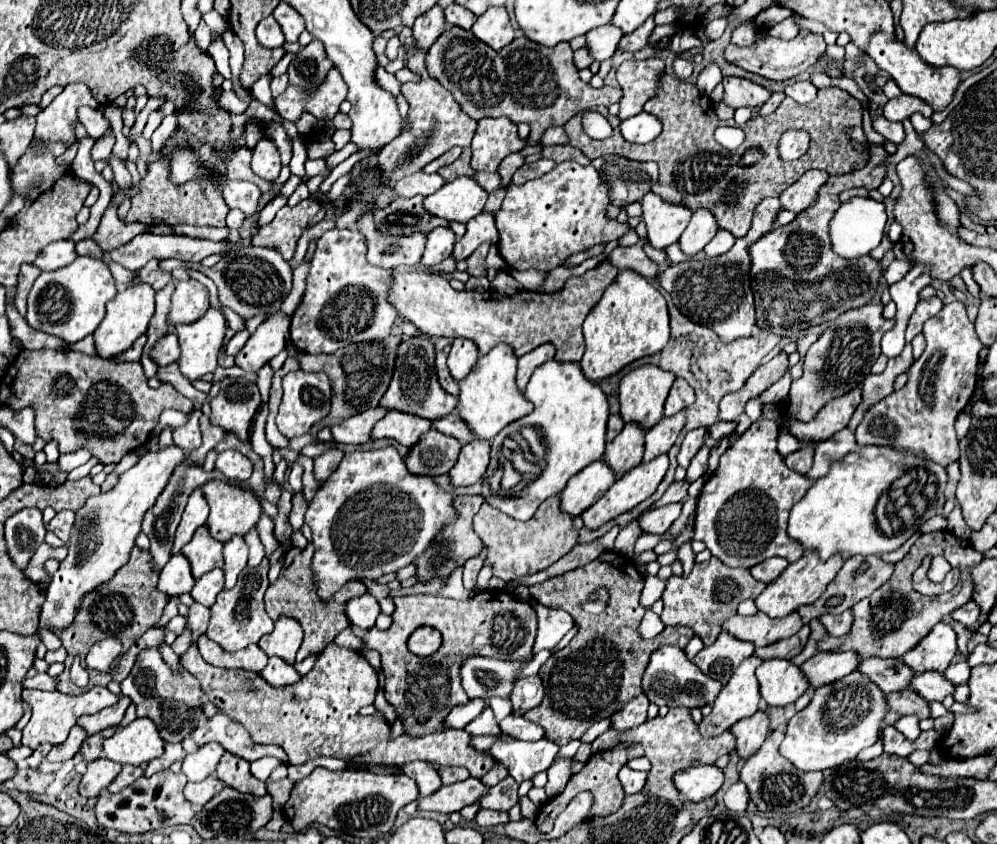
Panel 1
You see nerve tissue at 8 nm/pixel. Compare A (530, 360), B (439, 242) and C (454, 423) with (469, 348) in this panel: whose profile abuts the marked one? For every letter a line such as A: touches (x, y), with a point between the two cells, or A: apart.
A: apart
B: apart
C: apart

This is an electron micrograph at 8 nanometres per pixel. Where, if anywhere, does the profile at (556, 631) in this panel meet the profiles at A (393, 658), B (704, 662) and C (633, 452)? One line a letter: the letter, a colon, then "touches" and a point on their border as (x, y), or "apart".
A: touches (536, 627)
B: apart
C: apart

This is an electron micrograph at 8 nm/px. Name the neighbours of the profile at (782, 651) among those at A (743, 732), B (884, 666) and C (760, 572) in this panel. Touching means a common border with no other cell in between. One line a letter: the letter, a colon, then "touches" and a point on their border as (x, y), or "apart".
A: apart
B: apart
C: apart

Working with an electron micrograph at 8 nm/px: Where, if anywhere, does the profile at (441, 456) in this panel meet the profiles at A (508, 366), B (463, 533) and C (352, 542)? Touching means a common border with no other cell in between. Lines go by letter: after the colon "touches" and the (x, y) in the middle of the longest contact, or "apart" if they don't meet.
A: apart
B: apart
C: touches (416, 474)

